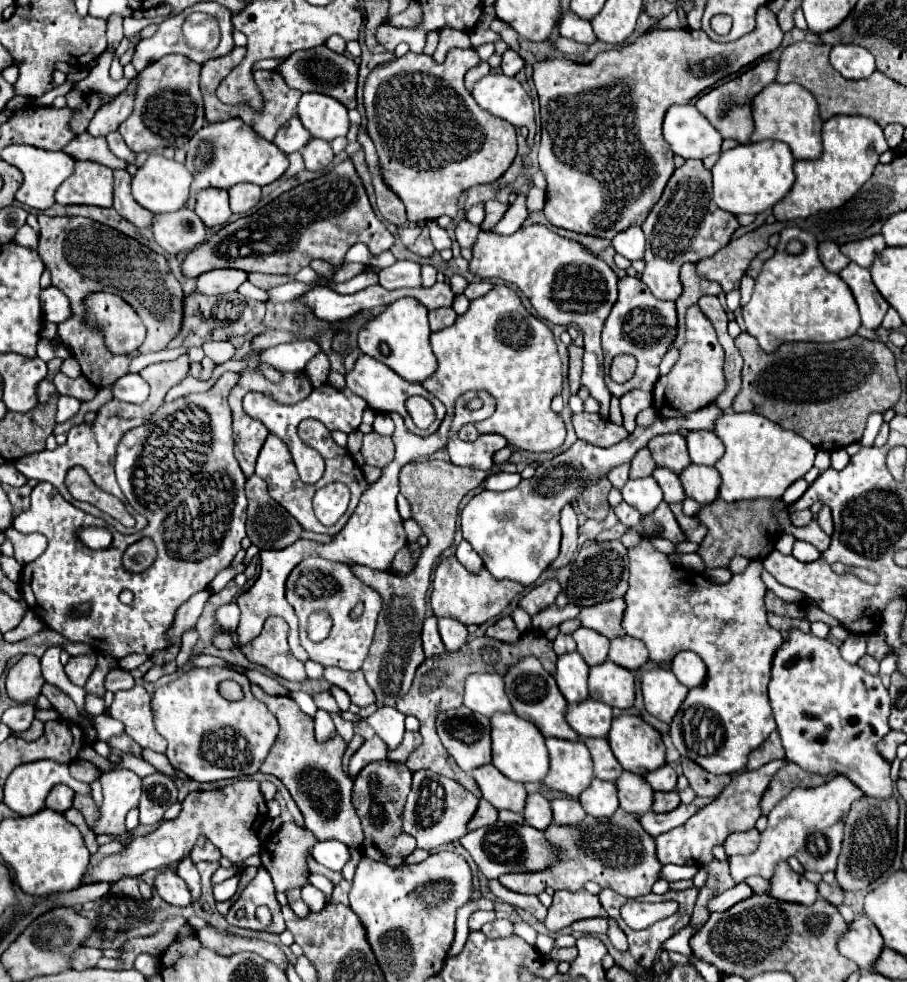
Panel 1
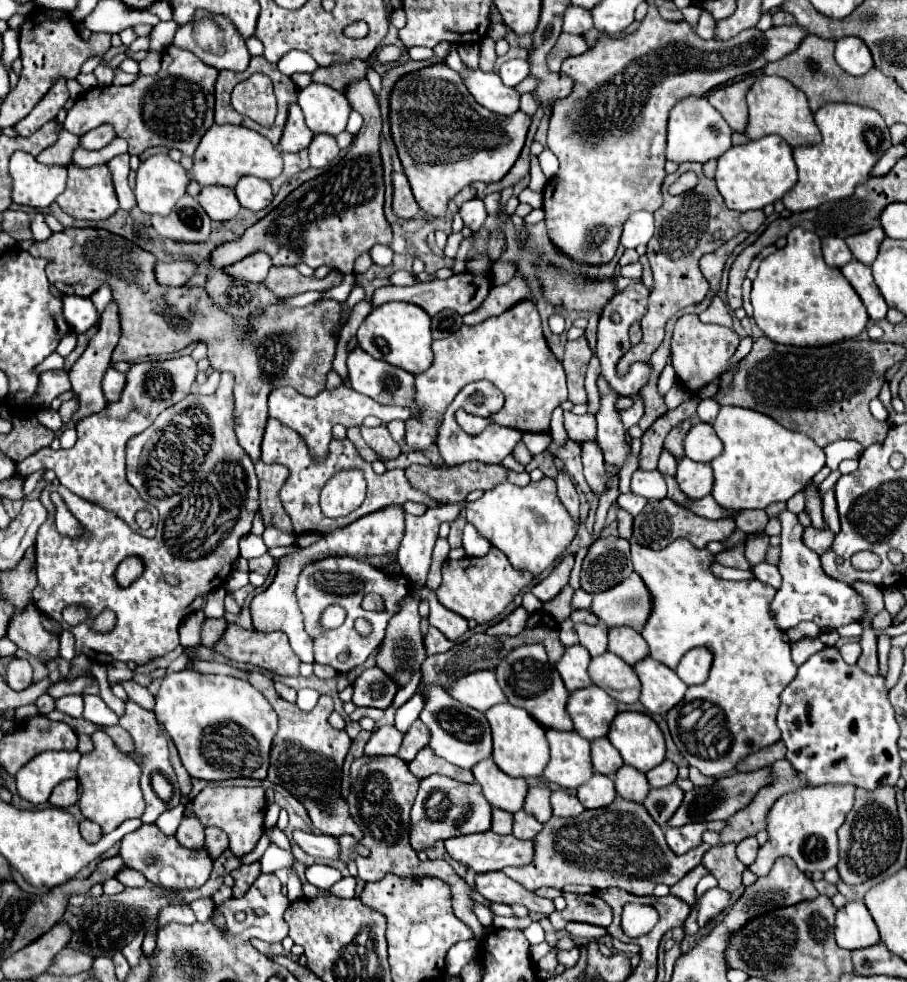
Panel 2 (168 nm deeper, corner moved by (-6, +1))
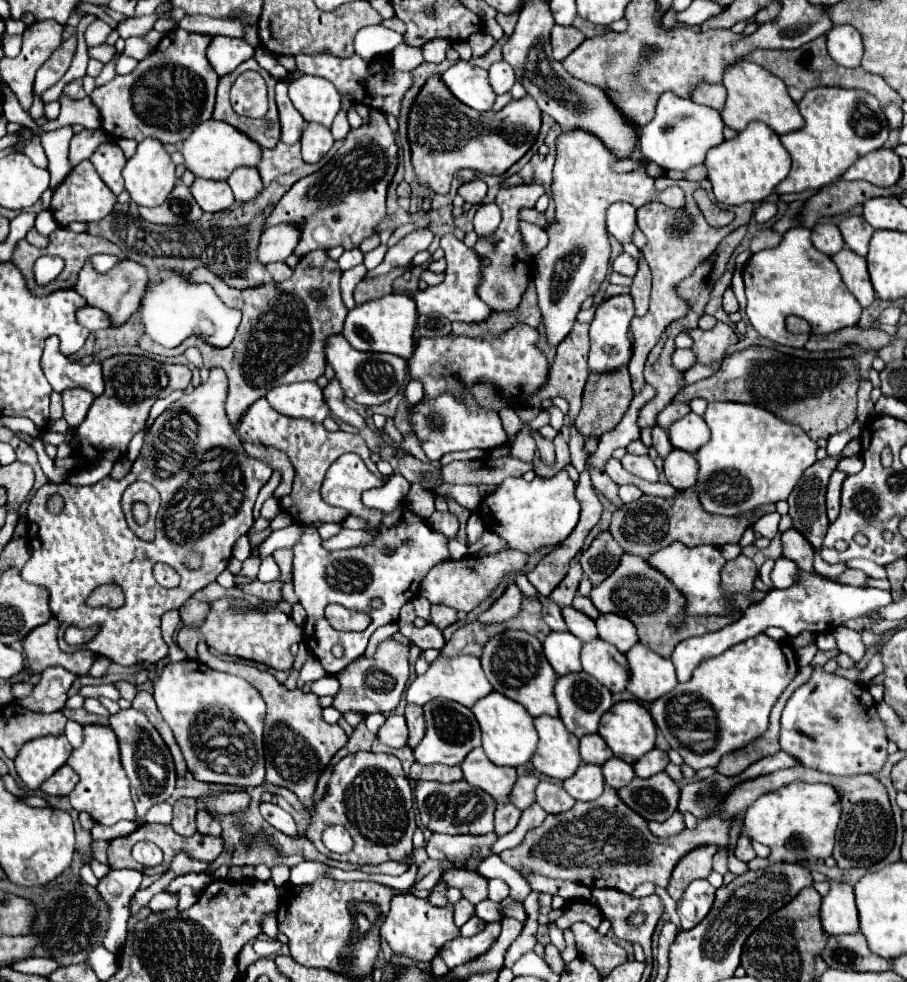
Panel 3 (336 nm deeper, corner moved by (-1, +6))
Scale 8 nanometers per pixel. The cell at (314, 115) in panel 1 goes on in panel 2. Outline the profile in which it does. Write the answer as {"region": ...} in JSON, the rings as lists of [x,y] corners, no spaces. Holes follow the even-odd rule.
{"region":[[[310,83],[298,93],[298,105],[304,111],[306,125],[312,133],[338,135],[346,129],[352,111],[348,99],[324,83]]]}

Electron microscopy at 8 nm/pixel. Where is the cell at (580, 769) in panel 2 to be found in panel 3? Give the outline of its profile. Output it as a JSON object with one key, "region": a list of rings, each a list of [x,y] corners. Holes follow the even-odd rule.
{"region":[[[553,716],[535,718],[535,730],[539,744],[531,756],[531,764],[537,772],[563,782],[581,766],[579,738],[567,732],[563,722]]]}

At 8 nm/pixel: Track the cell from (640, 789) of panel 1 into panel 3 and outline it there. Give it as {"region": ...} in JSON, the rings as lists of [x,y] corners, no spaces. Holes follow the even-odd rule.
{"region":[[[609,758],[603,766],[603,778],[605,778],[605,784],[611,786],[611,788],[619,788],[619,786],[625,786],[625,782],[631,782],[631,778],[635,776],[633,772],[633,766],[623,762],[621,758]]]}

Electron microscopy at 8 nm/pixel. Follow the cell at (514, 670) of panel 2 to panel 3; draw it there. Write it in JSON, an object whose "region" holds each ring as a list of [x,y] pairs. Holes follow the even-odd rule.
{"region":[[[505,630],[501,634],[495,634],[493,638],[489,638],[489,642],[483,648],[481,666],[483,666],[487,680],[491,682],[493,690],[519,702],[521,706],[525,706],[525,710],[533,718],[543,716],[543,714],[549,714],[549,716],[559,714],[557,702],[553,698],[555,670],[547,662],[545,654],[543,654],[543,646],[535,636],[531,636],[523,630]]]}

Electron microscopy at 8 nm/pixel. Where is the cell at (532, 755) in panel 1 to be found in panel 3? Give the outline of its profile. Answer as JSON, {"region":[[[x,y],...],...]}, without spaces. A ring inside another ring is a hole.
{"region":[[[491,692],[485,698],[477,700],[471,710],[483,734],[483,750],[493,764],[521,766],[531,760],[531,754],[537,746],[537,730],[533,726],[531,714],[527,714],[527,710],[519,706],[519,702],[511,702],[509,698],[503,698],[503,694],[499,692]]]}

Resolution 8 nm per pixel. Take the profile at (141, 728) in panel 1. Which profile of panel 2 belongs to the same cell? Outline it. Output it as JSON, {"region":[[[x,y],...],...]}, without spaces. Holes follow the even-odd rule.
{"region":[[[126,701],[126,713],[120,717],[120,725],[132,735],[134,739],[134,745],[136,745],[136,751],[140,755],[144,755],[144,765],[142,765],[142,791],[144,791],[144,799],[146,799],[146,811],[142,815],[142,821],[144,823],[154,823],[164,811],[176,807],[182,799],[182,793],[178,789],[178,781],[176,781],[176,775],[174,775],[174,769],[168,761],[168,741],[154,717],[152,711],[140,707],[138,703],[134,701]]]}

